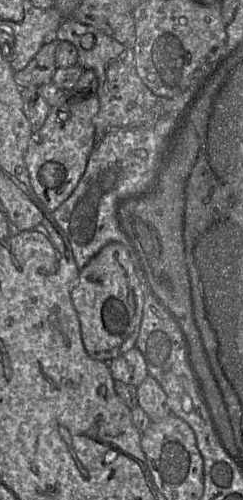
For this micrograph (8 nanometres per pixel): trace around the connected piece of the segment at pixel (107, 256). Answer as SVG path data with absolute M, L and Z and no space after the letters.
M121 243L107 244L80 270L71 300L78 315L83 346L91 358L110 362L135 346L143 315L143 292L129 253Z

